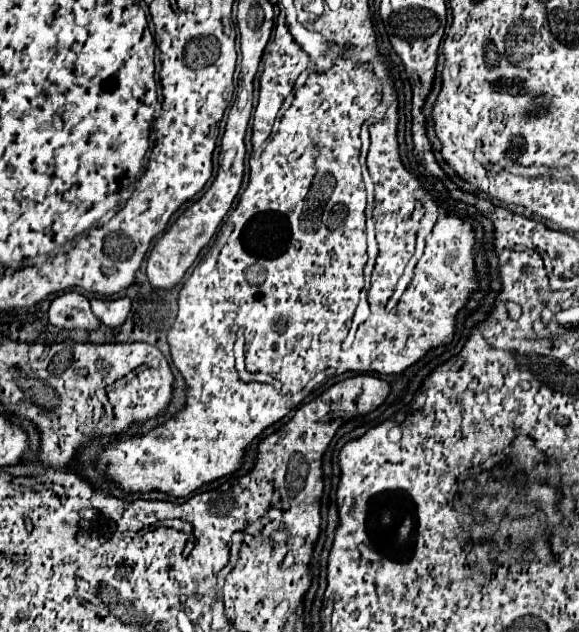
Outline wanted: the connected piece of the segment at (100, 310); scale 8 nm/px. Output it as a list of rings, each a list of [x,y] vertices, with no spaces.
[[[123,296],[123,298],[91,298],[91,308],[105,326],[117,328],[117,326],[121,326],[121,322],[125,322],[125,318],[131,310],[131,300],[127,296]]]

